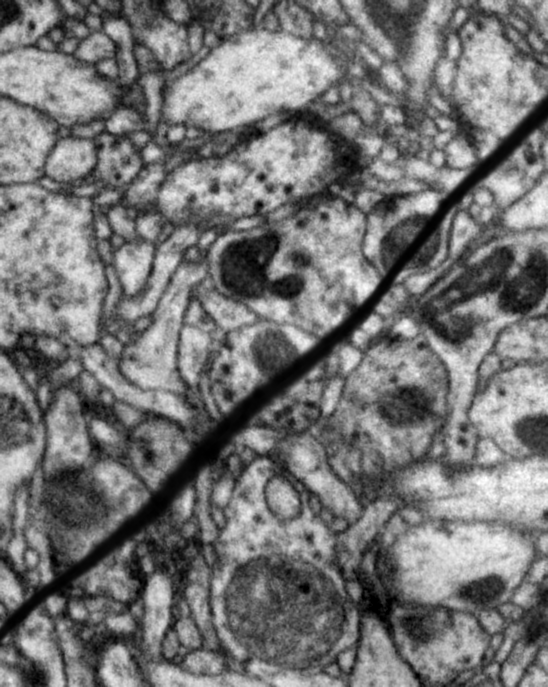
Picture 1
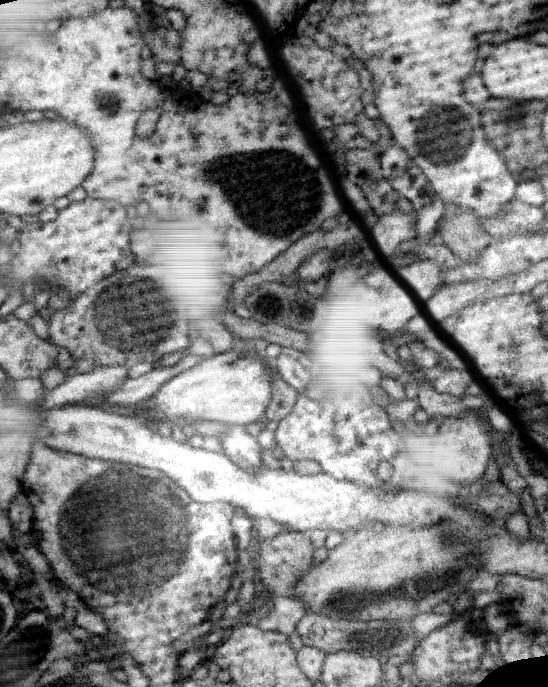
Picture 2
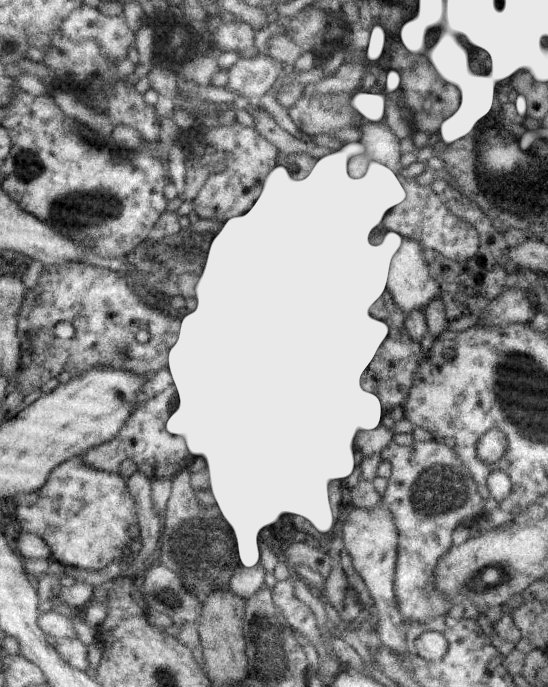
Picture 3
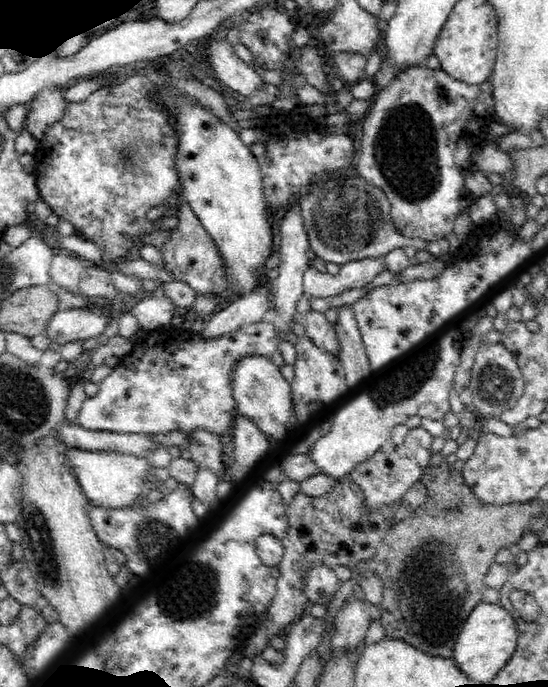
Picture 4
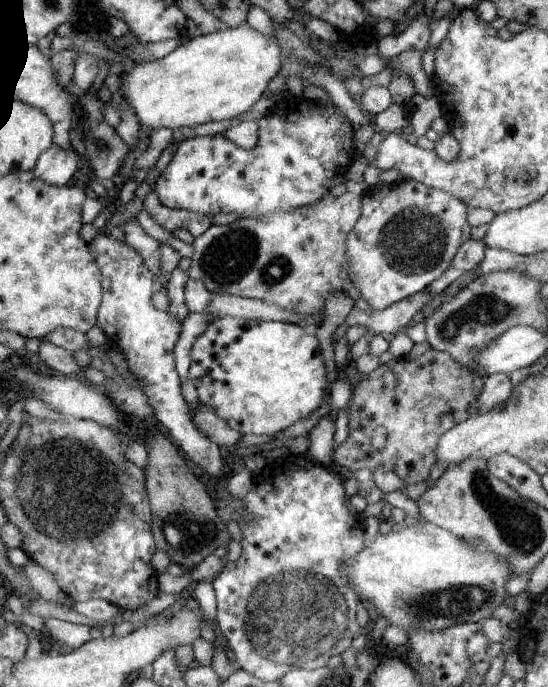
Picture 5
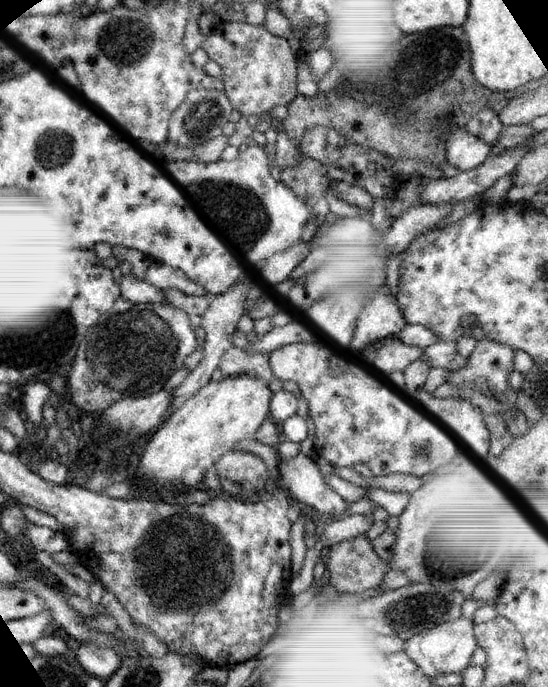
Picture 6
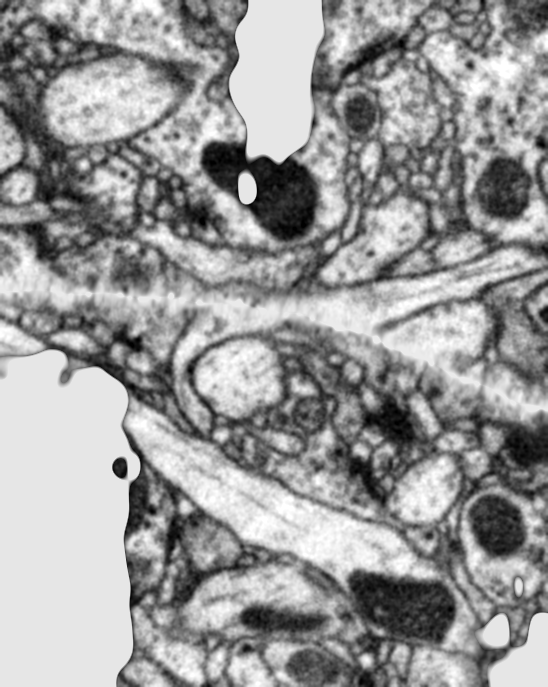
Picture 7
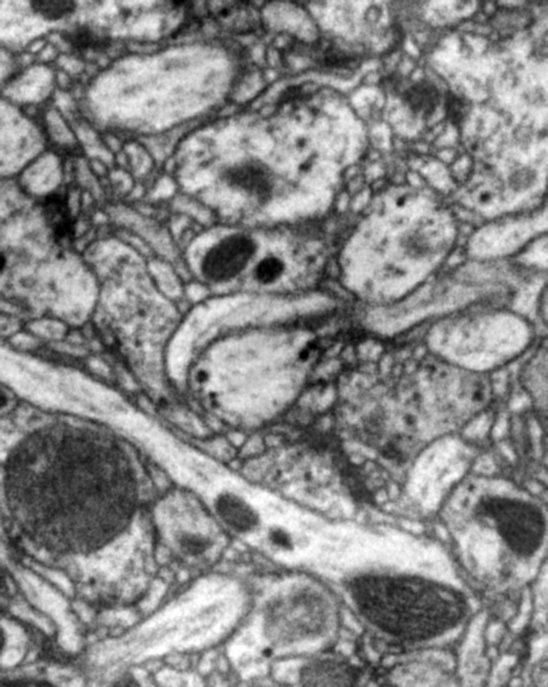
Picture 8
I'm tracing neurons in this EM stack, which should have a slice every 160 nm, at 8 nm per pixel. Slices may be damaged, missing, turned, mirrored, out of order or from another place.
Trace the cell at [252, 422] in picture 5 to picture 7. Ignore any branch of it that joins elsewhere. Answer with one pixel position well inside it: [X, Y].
[246, 376]

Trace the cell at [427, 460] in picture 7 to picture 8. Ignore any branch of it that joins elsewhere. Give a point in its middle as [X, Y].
[430, 478]

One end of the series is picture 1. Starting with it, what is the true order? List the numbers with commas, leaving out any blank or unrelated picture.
1, 5, 8, 7, 2, 6, 4, 3

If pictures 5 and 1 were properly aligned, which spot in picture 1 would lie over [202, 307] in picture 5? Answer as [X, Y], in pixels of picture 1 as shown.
[216, 321]

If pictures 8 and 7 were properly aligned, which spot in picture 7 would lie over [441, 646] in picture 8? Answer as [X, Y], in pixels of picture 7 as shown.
[448, 647]

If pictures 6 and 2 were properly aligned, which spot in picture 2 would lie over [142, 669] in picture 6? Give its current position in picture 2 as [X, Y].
[54, 618]

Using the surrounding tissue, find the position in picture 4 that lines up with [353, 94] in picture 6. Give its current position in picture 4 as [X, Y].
[440, 536]

